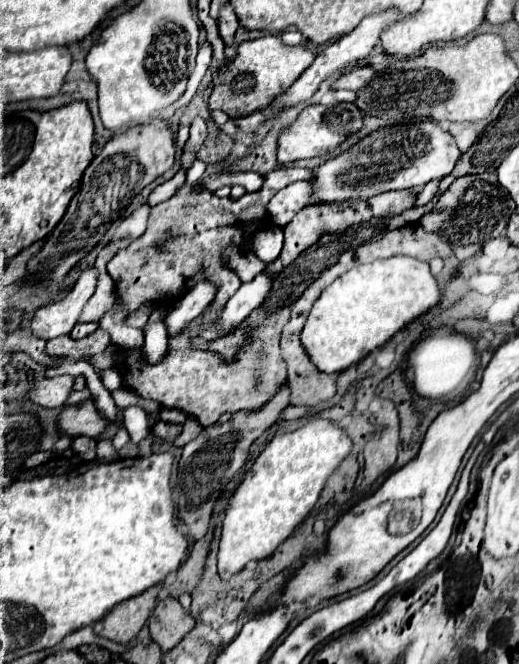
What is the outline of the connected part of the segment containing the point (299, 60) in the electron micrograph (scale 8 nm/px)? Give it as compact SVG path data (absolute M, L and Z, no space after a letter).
M261 36L239 44L237 54L219 72L213 72L213 90L209 94L209 108L223 110L229 118L241 118L263 110L271 104L275 94L283 92L299 74L315 60L315 54L305 46L287 46L279 36Z

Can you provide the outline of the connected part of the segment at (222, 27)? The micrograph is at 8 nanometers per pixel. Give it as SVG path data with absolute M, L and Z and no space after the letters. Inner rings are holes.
M225 2L225 6L221 8L219 18L217 18L217 24L219 24L219 32L221 32L223 42L225 44L231 44L233 42L233 34L239 28L239 18L237 18L231 2Z

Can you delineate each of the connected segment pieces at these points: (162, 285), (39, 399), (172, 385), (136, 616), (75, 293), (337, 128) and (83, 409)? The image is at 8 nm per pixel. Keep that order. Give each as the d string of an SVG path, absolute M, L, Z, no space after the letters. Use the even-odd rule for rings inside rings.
M281 166L277 170L267 172L263 178L263 188L259 192L249 192L239 200L231 198L219 198L211 194L209 190L201 190L199 184L185 182L175 196L171 196L167 202L161 202L151 210L147 230L141 238L133 240L127 248L119 250L111 262L107 264L109 276L115 280L117 296L129 306L131 312L135 312L139 306L169 296L171 300L179 300L187 288L193 286L193 282L199 282L203 278L213 278L219 286L219 292L215 294L215 300L211 302L213 310L219 310L225 306L225 302L239 290L241 280L227 268L221 266L221 256L225 248L229 246L247 246L251 236L257 230L257 218L265 218L267 202L277 190L285 188L287 184L295 180L309 178L311 170L305 168L293 168L293 166ZM165 240L167 246L161 250L155 250L157 242Z
M57 376L35 382L27 390L27 398L43 408L59 408L65 404L69 392L73 390L73 376Z
M283 306L281 310L277 310L277 312L269 312L269 310L265 310L265 308L255 308L253 312L251 312L251 316L247 316L239 326L235 326L233 330L237 330L237 328L247 328L249 332L247 332L247 340L241 344L241 348L237 350L237 354L235 354L235 358L231 360L231 362L225 362L223 358L221 358L221 354L217 354L217 352L211 352L211 350L195 350L195 348L191 348L191 342L193 342L193 338L197 338L197 336L201 336L207 328L211 328L211 326L215 326L215 322L213 320L209 320L209 322L203 322L201 326L197 326L197 328L193 328L193 330L185 330L185 332L179 332L177 336L173 336L173 338L169 338L169 348L167 348L167 352L165 352L165 356L157 362L157 364L147 364L147 360L143 358L143 352L141 350L129 350L129 348L119 348L117 350L117 360L115 360L115 368L119 370L119 374L121 374L121 378L123 378L123 386L125 388L129 388L129 390L133 390L137 396L141 396L141 398L149 398L149 400L155 400L155 402L159 402L163 408L177 408L177 410L183 410L187 416L193 416L203 428L209 428L209 426L213 426L217 420L219 420L219 416L221 414L225 414L225 412L241 412L241 410L259 410L259 408L263 408L275 394L277 394L277 390L287 382L287 370L285 370L285 366L283 366L283 358L281 358L281 348L279 348L279 338L281 338L281 328L285 326L285 322L289 320L289 308L287 306Z
M163 584L151 586L139 596L133 596L125 602L119 602L113 606L109 614L105 614L99 622L95 622L93 630L95 634L109 638L113 642L127 644L131 642L143 628L143 624L149 620L155 604L157 604L157 594L163 588Z
M87 268L81 274L75 288L65 298L53 302L49 306L43 306L35 312L29 330L33 330L43 340L57 338L59 334L69 334L73 330L73 326L79 322L83 306L93 296L97 278L99 278L99 270Z
M335 104L335 106L307 106L295 122L289 124L279 134L277 140L277 162L279 164L291 164L303 158L323 156L327 152L333 152L349 134L357 132L363 126L363 114L355 110L353 104Z
M85 400L77 406L67 406L59 416L57 416L57 430L61 436L89 436L97 438L105 428L107 420L97 412L93 400Z

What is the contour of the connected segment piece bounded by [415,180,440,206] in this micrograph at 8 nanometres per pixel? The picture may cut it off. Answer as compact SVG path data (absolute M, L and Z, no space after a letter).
M431 181L427 183L422 193L417 196L417 200L415 200L415 206L423 206L423 204L427 204L431 198L433 198L438 190L439 181Z

